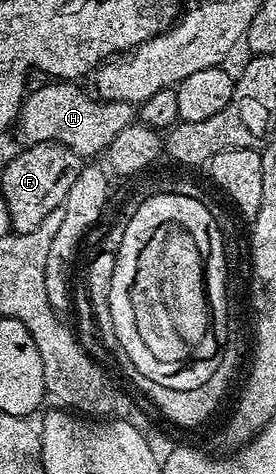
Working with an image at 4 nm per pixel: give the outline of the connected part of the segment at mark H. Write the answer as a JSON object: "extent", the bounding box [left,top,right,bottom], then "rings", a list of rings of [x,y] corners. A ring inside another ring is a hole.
{"extent":[16,82,135,158],"rings":[[[74,82],[46,83],[50,84],[40,85],[35,92],[34,89],[27,91],[16,121],[21,139],[30,144],[62,144],[79,156],[89,158],[97,152],[98,155],[105,153],[112,138],[135,119],[135,105],[125,104],[122,100],[103,100],[89,91],[86,93]]]}

